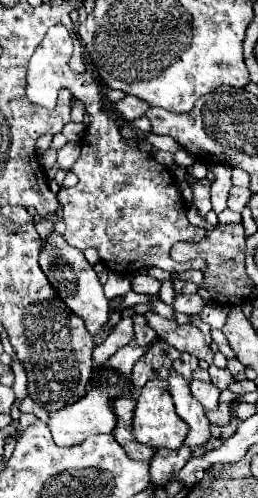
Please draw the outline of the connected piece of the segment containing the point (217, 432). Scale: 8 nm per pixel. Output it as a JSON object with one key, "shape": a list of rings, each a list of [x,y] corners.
{"shape":[[[232,414],[230,424],[226,424],[226,426],[214,426],[214,424],[212,424],[212,438],[208,440],[208,446],[204,446],[204,450],[192,450],[192,454],[194,454],[194,456],[204,456],[206,452],[222,446],[222,444],[236,432],[238,424],[240,424],[240,420],[238,420],[234,414]]]}

